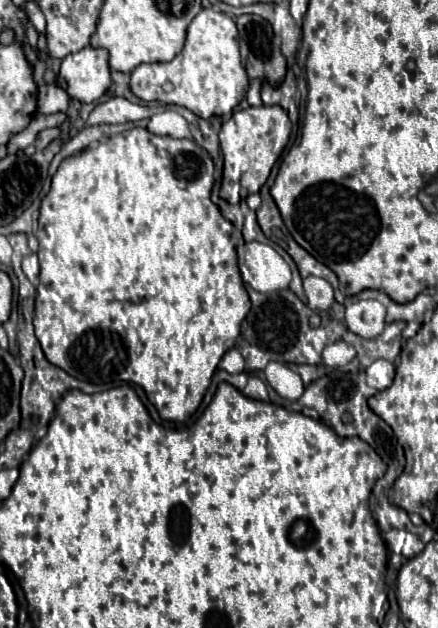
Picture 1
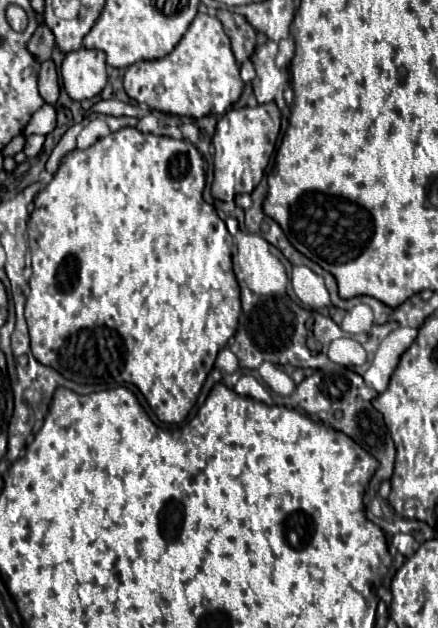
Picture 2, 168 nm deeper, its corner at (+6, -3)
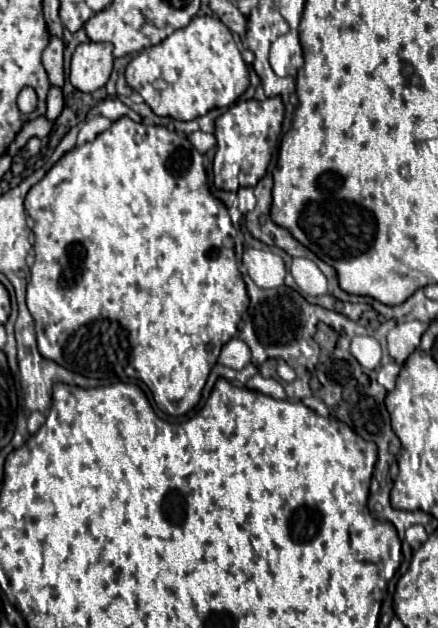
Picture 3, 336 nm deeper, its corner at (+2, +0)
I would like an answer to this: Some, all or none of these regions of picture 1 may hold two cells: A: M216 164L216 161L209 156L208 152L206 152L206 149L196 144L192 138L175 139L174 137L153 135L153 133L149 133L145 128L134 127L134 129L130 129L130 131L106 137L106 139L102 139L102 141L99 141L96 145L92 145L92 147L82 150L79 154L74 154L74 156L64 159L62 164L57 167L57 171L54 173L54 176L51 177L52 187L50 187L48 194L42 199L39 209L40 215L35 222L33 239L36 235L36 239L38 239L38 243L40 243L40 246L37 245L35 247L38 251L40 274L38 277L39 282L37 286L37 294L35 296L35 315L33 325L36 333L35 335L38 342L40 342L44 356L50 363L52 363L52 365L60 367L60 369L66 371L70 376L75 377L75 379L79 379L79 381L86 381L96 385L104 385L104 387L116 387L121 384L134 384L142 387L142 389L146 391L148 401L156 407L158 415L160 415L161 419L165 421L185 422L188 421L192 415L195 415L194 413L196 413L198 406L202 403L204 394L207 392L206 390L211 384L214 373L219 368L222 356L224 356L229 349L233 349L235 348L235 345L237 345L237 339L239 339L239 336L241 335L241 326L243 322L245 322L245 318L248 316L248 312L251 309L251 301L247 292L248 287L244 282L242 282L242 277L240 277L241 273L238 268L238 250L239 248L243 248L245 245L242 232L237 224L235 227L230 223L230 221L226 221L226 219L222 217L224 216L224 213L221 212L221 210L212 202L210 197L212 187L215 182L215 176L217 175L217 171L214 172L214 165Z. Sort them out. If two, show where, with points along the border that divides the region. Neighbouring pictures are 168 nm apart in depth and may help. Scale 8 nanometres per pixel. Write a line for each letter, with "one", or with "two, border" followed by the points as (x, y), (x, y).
A: one

